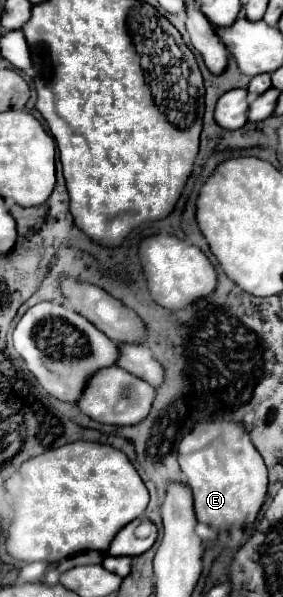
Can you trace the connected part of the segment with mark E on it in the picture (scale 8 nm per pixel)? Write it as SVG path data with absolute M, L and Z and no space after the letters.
M197 423L189 435L179 443L179 465L185 475L185 483L189 485L195 499L195 515L197 521L207 523L215 531L229 531L233 525L239 529L247 529L255 523L265 497L267 497L267 467L253 447L245 429L237 423Z

